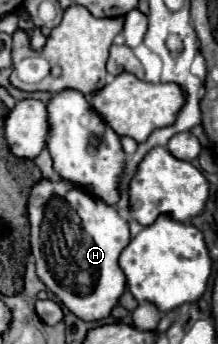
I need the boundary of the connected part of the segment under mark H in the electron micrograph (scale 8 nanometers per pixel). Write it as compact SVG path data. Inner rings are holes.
M40 178L30 190L30 244L36 258L36 274L58 300L82 320L102 320L116 306L126 288L126 276L118 266L118 256L130 242L128 220L116 208L102 204L84 188L68 180L54 182Z

